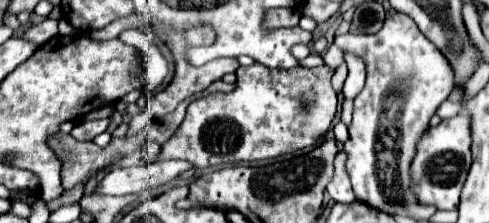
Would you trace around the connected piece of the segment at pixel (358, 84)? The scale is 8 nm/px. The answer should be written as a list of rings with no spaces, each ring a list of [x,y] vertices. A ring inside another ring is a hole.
[[[347,55],[345,61],[349,65],[349,75],[347,75],[347,81],[343,85],[343,93],[345,93],[347,99],[355,99],[355,95],[365,85],[365,77],[367,77],[365,63],[363,63],[363,59],[359,55]]]

